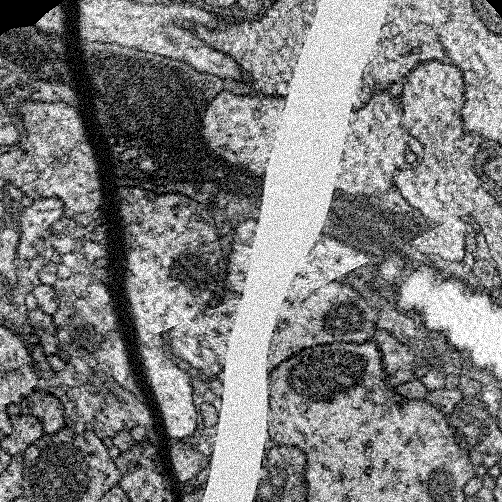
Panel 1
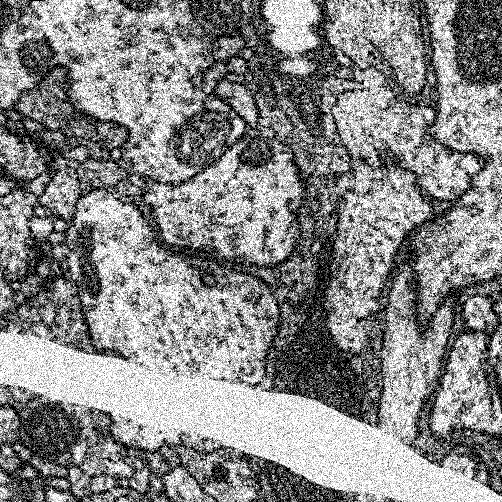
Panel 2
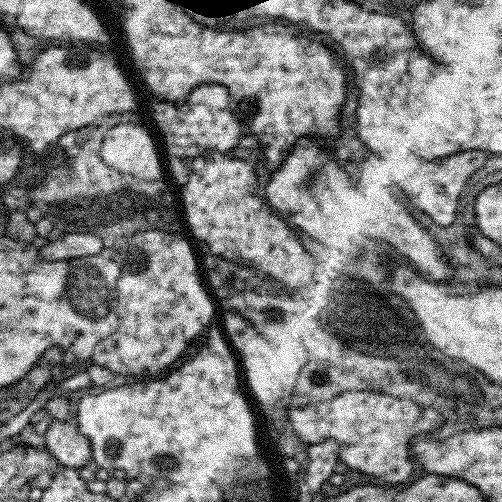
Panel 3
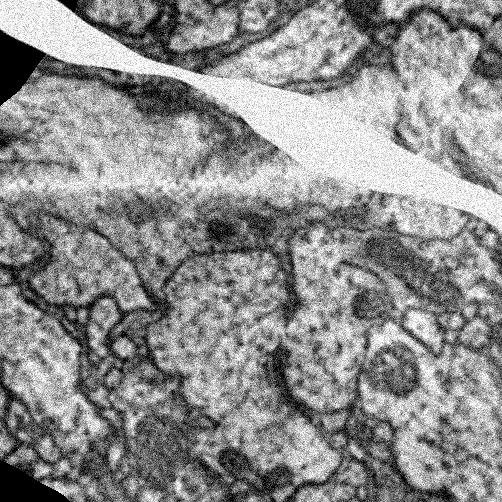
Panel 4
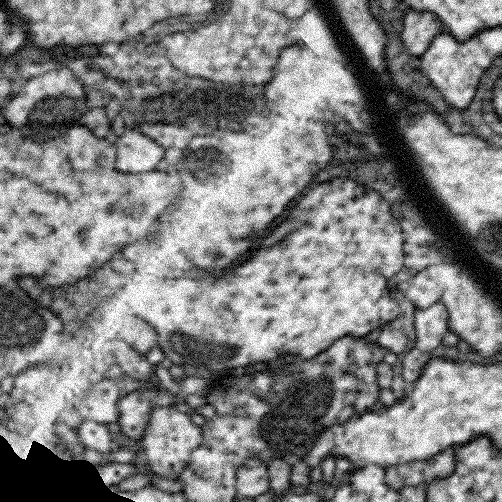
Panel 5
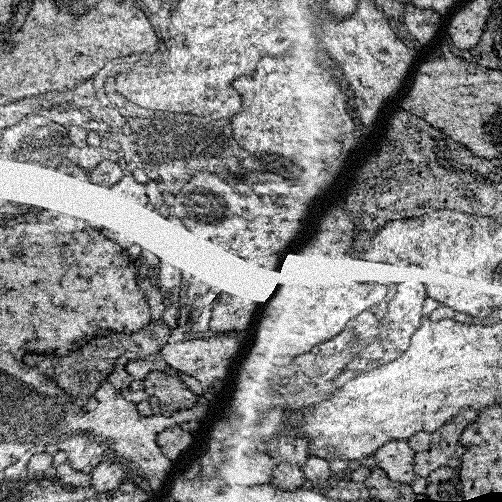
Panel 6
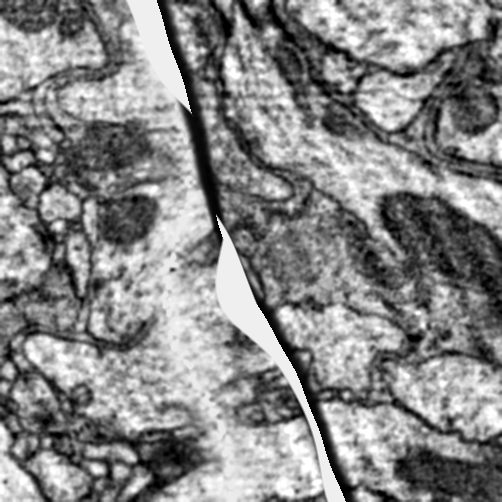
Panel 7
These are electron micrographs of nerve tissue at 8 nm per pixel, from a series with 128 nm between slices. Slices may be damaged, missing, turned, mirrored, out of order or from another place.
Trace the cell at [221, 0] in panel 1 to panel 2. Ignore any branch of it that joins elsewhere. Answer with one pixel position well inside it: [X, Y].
[467, 391]

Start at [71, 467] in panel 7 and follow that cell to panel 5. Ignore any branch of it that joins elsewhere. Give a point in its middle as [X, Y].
[172, 435]

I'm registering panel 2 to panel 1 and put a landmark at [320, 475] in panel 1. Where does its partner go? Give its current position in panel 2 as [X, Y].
[103, 113]

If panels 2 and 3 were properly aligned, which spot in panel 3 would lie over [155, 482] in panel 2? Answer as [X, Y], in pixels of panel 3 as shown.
[300, 456]

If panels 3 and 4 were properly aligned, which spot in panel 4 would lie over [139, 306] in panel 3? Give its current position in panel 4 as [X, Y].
[343, 342]

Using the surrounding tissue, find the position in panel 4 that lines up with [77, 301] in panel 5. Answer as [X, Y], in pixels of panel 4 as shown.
[391, 485]

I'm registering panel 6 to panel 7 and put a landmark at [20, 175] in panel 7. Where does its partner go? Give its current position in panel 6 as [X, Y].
[95, 166]

